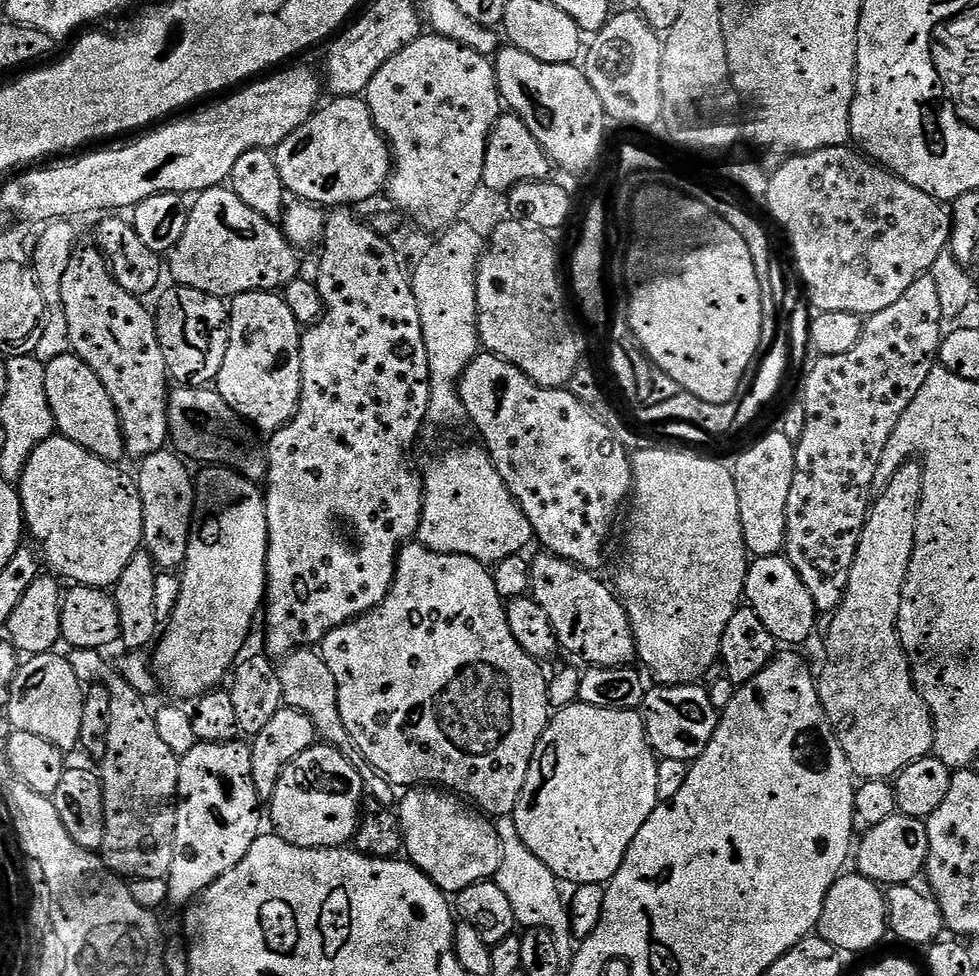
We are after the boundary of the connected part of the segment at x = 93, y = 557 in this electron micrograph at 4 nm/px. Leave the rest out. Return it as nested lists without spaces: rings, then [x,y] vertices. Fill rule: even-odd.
[[[53,434],[47,438],[46,441],[41,443],[41,445],[37,446],[37,448],[33,449],[18,483],[20,507],[24,509],[24,522],[27,531],[30,533],[30,536],[32,532],[33,538],[37,540],[35,543],[42,553],[43,563],[47,565],[47,567],[49,564],[49,566],[53,568],[49,569],[51,569],[57,577],[63,578],[65,581],[67,581],[66,579],[72,580],[68,582],[76,586],[103,588],[108,590],[118,582],[118,578],[122,578],[122,570],[126,570],[126,566],[130,566],[130,558],[134,558],[134,554],[141,551],[144,543],[144,511],[142,510],[140,489],[137,481],[133,479],[133,477],[131,480],[122,469],[123,467],[111,464],[109,460],[103,460],[94,454],[90,454],[85,448],[78,446],[78,442],[70,442],[70,438],[66,438],[59,434]]]

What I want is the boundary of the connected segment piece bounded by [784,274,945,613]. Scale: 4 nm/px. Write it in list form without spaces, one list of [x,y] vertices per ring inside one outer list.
[[[930,274],[919,276],[914,286],[894,302],[894,306],[886,306],[886,310],[864,320],[862,338],[858,338],[854,350],[846,350],[846,354],[820,356],[804,380],[802,401],[806,408],[806,428],[800,440],[795,441],[796,461],[790,498],[786,502],[784,552],[810,590],[817,609],[823,613],[835,611],[844,599],[860,535],[874,500],[872,487],[878,484],[876,475],[882,462],[882,450],[886,450],[886,442],[890,442],[898,418],[906,414],[906,406],[914,402],[914,394],[918,394],[926,378],[930,378],[940,354],[940,324],[944,323],[934,278]]]

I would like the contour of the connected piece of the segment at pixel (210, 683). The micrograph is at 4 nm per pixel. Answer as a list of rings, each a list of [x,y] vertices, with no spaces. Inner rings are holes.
[[[208,466],[203,471],[194,480],[196,510],[182,565],[178,602],[167,621],[168,629],[166,624],[155,645],[154,671],[159,683],[168,687],[168,692],[172,695],[169,697],[180,702],[192,702],[208,692],[217,691],[223,685],[220,683],[229,679],[230,673],[241,659],[240,651],[252,632],[252,623],[255,620],[257,623],[258,613],[266,600],[268,523],[263,491],[247,476],[227,466]]]

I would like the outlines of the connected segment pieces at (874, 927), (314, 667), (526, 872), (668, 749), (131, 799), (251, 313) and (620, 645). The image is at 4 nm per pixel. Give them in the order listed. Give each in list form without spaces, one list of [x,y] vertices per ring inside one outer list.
[[[841,874],[830,886],[826,894],[826,902],[822,906],[822,918],[818,925],[818,935],[841,953],[868,952],[875,944],[889,935],[888,901],[886,892],[874,880],[868,880],[859,874]]]
[[[297,650],[283,657],[278,664],[282,694],[287,707],[298,710],[310,718],[316,727],[316,735],[325,744],[332,744],[341,750],[353,747],[346,726],[342,726],[342,714],[338,714],[338,686],[330,666],[326,666],[323,656],[316,650]]]
[[[502,816],[495,821],[497,834],[500,835],[501,844],[501,868],[494,877],[494,883],[506,894],[510,901],[510,907],[514,909],[514,918],[517,925],[529,928],[545,928],[552,937],[562,946],[573,943],[571,932],[571,918],[566,896],[560,893],[561,881],[546,866],[546,862],[539,860],[522,842],[518,834],[518,826],[511,816]]]
[[[703,683],[662,684],[652,686],[644,693],[642,715],[648,742],[657,757],[668,760],[697,760],[714,738],[714,730],[720,725],[721,713],[718,704],[703,688]]]
[[[72,648],[67,653],[70,666],[74,666],[74,674],[78,674],[81,682],[99,682],[104,688],[110,690],[110,734],[106,734],[106,754],[102,763],[98,768],[98,775],[104,786],[104,846],[102,849],[102,859],[106,867],[121,878],[165,878],[170,870],[170,862],[174,858],[174,834],[176,833],[176,791],[178,790],[178,770],[180,769],[180,757],[174,754],[174,750],[170,750],[170,746],[166,746],[166,742],[162,742],[162,738],[158,735],[158,726],[156,725],[156,717],[153,709],[148,709],[149,701],[142,694],[138,694],[138,690],[134,690],[134,686],[130,686],[130,682],[126,682],[126,678],[120,676],[119,671],[115,667],[112,668],[104,661],[105,653],[95,648]]]
[[[243,292],[241,296],[231,297],[226,362],[222,362],[222,370],[216,375],[214,388],[241,420],[253,429],[261,428],[264,434],[277,432],[296,417],[302,394],[301,335],[302,325],[296,321],[294,314],[290,314],[290,306],[286,306],[283,295],[276,292]]]
[[[543,554],[531,561],[530,595],[538,601],[554,626],[561,649],[588,666],[622,668],[637,659],[636,640],[619,596],[596,577],[595,571],[580,568],[560,556]]]

